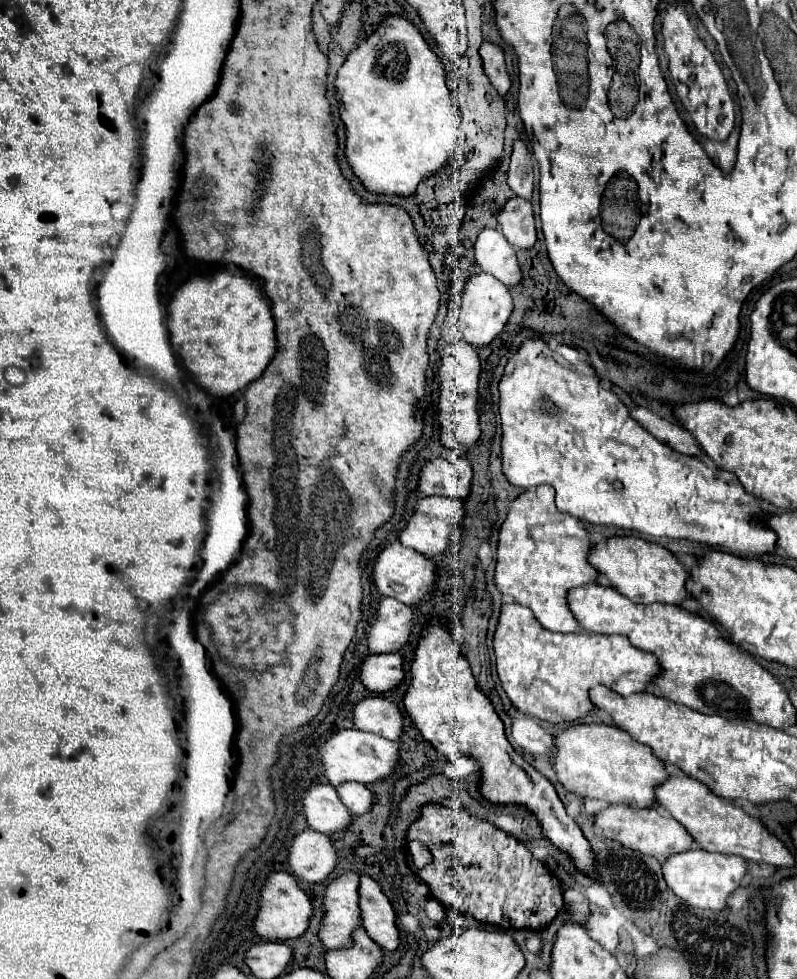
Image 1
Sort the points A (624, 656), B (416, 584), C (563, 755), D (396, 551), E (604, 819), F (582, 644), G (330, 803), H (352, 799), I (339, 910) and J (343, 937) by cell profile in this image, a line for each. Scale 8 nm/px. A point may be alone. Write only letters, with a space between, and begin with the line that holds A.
A F
B D
C
E
G
H
I J

